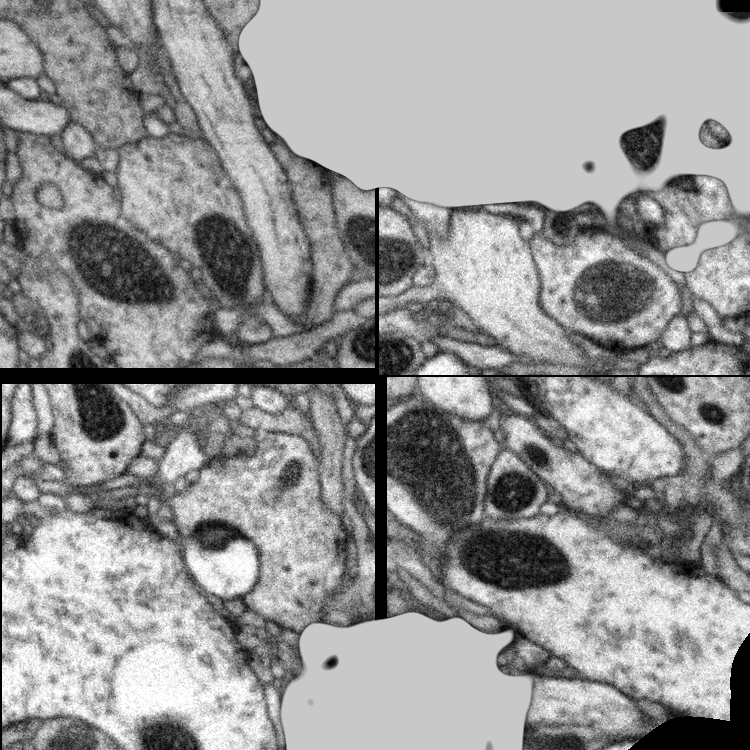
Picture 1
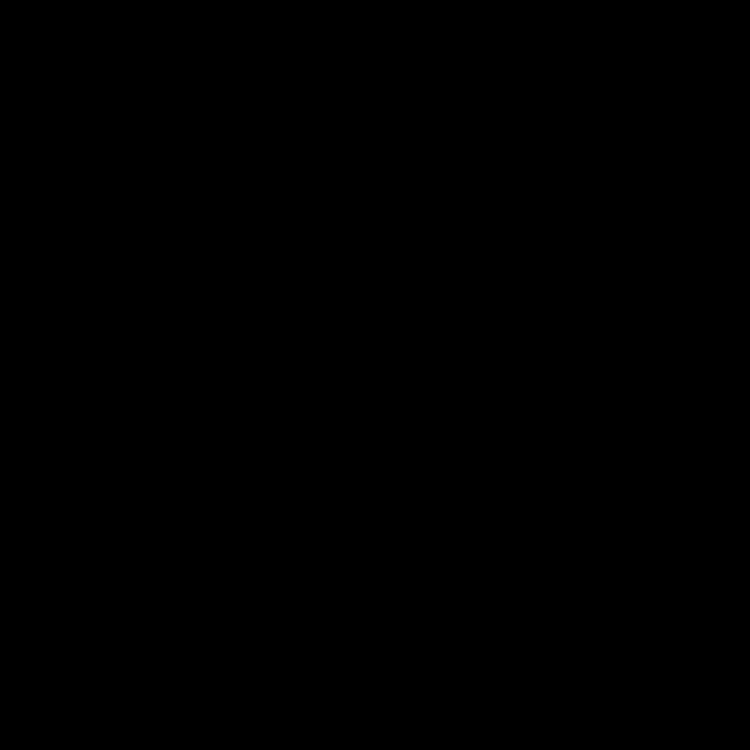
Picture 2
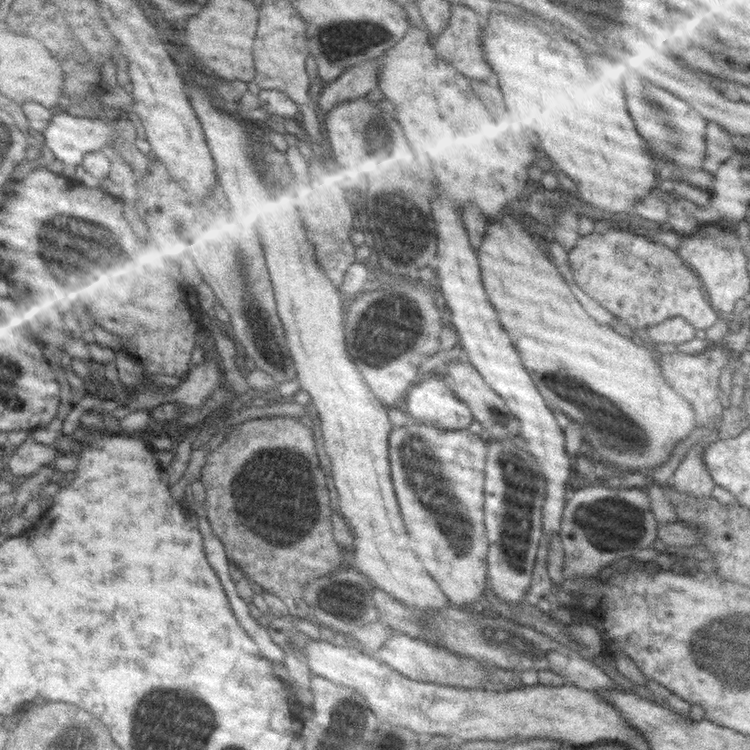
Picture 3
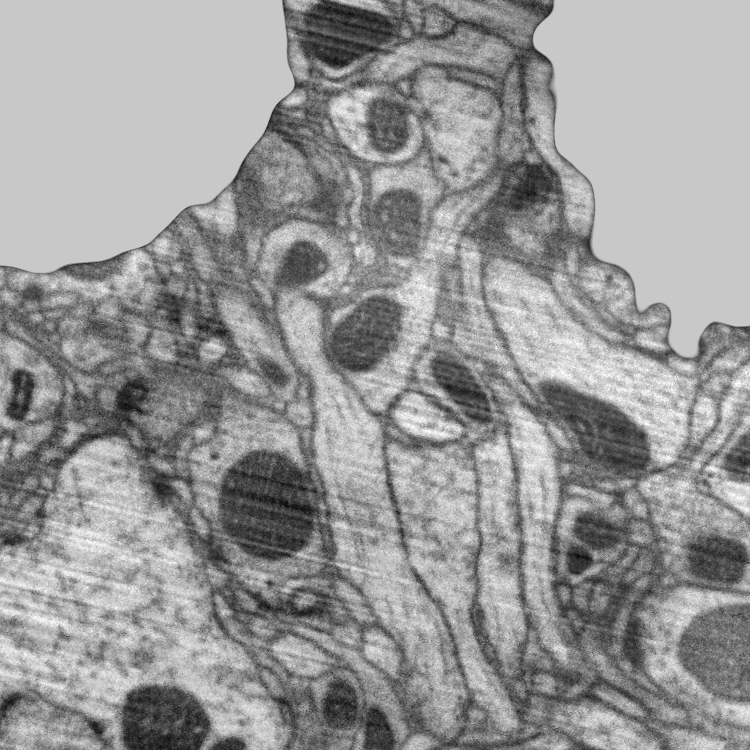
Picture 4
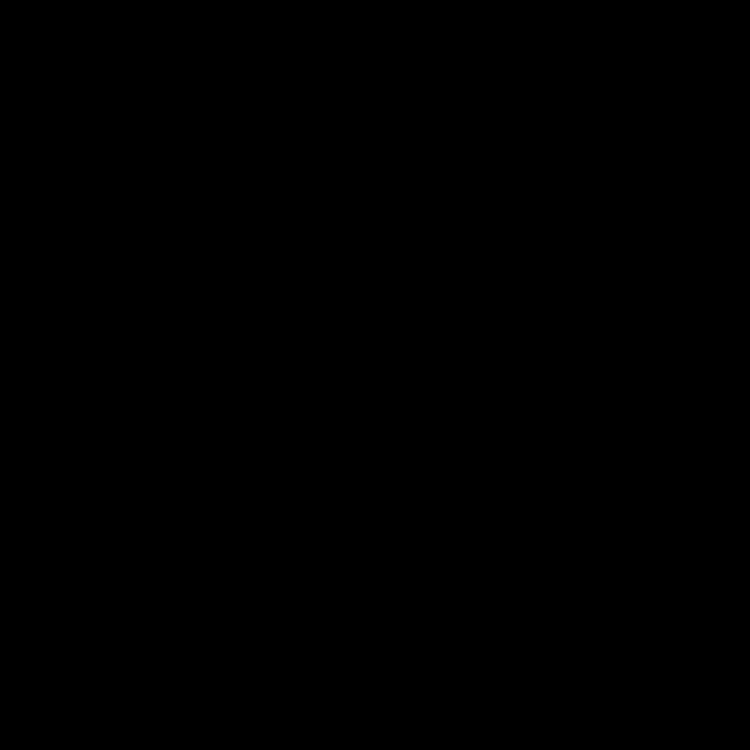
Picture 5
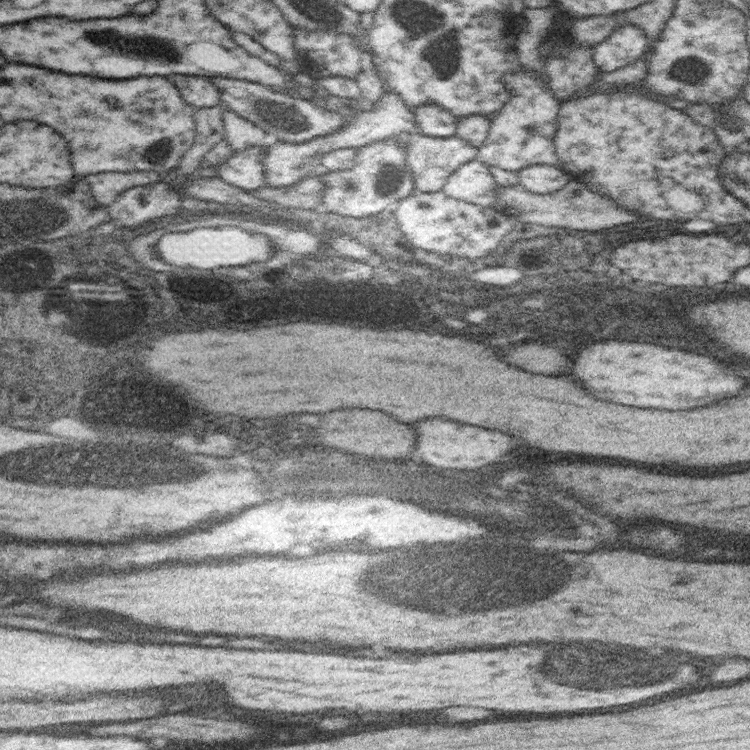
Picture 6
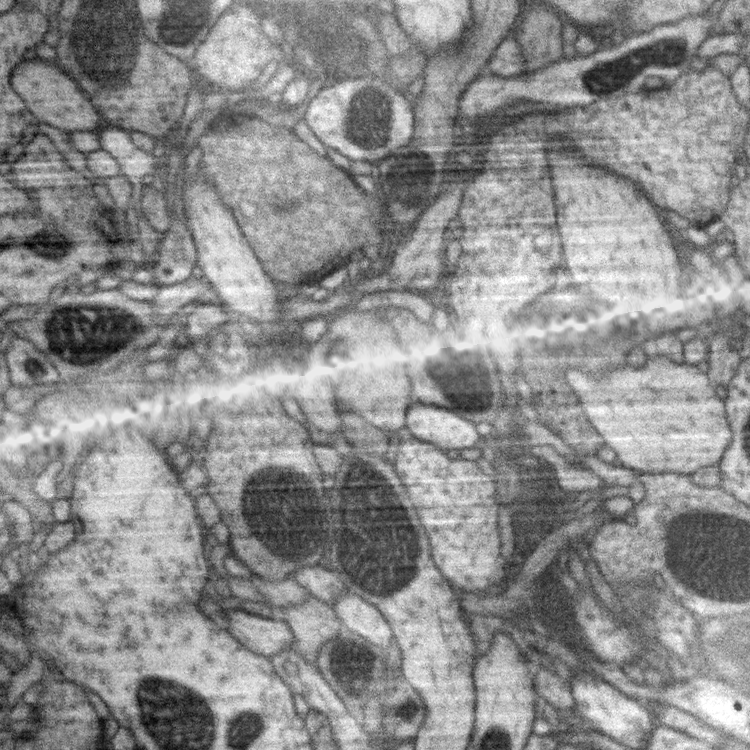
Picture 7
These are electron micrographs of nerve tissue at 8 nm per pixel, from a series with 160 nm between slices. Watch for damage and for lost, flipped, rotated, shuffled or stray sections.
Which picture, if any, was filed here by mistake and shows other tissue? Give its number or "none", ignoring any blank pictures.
6

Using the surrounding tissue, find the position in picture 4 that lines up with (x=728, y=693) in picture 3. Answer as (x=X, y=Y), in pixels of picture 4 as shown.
(x=718, y=697)

